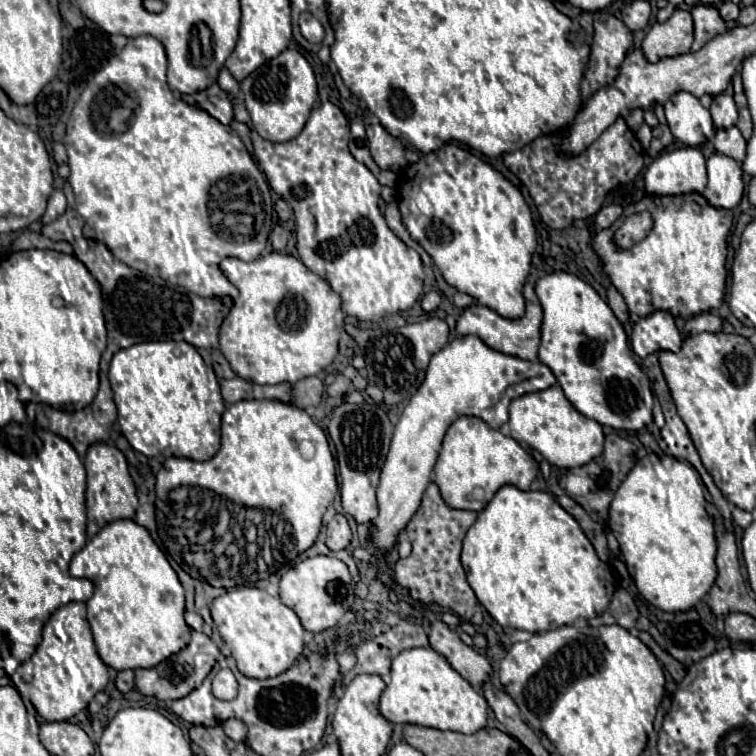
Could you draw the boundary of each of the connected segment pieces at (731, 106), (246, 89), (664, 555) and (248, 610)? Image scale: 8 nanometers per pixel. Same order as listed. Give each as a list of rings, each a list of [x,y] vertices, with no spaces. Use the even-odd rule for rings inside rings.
[[[720,93],[712,99],[712,105],[710,105],[710,113],[712,113],[712,119],[714,119],[714,125],[718,129],[726,129],[726,127],[732,127],[736,125],[738,121],[738,107],[734,103],[734,99],[726,93]]]
[[[292,49],[282,51],[278,57],[266,61],[262,67],[250,73],[240,83],[240,91],[258,135],[268,141],[290,141],[296,137],[302,131],[318,95],[316,77],[310,63]]]
[[[656,453],[640,459],[614,495],[608,519],[610,529],[618,540],[620,551],[640,595],[662,611],[674,613],[692,609],[710,591],[716,579],[716,537],[712,519],[706,513],[706,503],[704,488],[696,469],[686,461]]]
[[[236,587],[216,597],[210,607],[220,637],[230,647],[238,671],[252,679],[270,679],[294,665],[304,651],[304,627],[298,615],[278,597],[256,587]]]

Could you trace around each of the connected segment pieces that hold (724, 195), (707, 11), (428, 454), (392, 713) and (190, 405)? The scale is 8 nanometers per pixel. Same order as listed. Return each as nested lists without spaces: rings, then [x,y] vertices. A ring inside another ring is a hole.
[[[716,153],[708,159],[706,167],[708,185],[704,189],[704,197],[708,199],[708,203],[718,209],[734,209],[744,193],[740,165],[734,159]]]
[[[696,5],[692,7],[692,17],[694,17],[694,45],[692,51],[698,51],[708,43],[712,37],[726,33],[726,23],[718,15],[718,9],[712,5]]]
[[[476,335],[456,337],[440,349],[428,365],[424,383],[414,393],[394,427],[394,437],[378,485],[380,515],[370,527],[376,551],[386,553],[394,545],[396,535],[404,531],[406,523],[416,513],[422,493],[432,481],[432,469],[436,465],[444,433],[454,419],[474,415],[484,419],[492,429],[498,429],[508,421],[508,405],[512,399],[544,391],[554,383],[556,377],[544,363],[494,351]]]
[[[430,647],[406,649],[392,661],[392,681],[380,697],[380,713],[390,723],[412,723],[442,731],[476,733],[486,727],[488,703]]]
[[[152,341],[120,349],[110,363],[110,385],[114,391],[118,423],[128,443],[146,457],[186,457],[192,461],[208,461],[220,449],[220,419],[226,409],[220,385],[212,367],[186,341]]]

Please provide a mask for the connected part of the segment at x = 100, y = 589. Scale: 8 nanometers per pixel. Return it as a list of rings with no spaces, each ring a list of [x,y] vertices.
[[[132,519],[112,521],[100,529],[86,547],[72,557],[70,575],[94,583],[96,591],[86,603],[88,623],[98,655],[114,671],[160,665],[160,661],[188,645],[190,627],[184,618],[182,583],[150,533]]]

